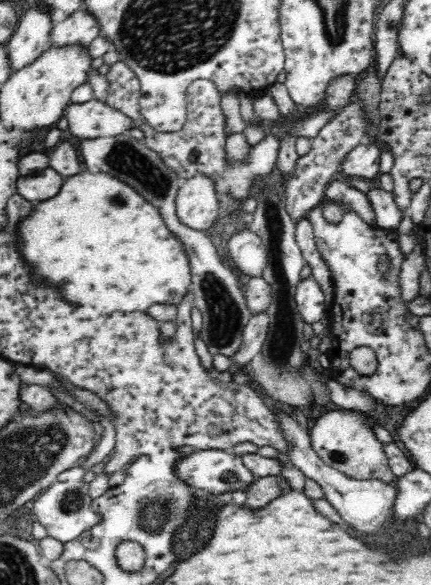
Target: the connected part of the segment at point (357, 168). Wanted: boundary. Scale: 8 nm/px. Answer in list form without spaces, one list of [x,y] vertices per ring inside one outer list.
[[[366,140],[354,147],[342,161],[341,171],[345,176],[371,180],[380,174],[380,155],[377,144]]]

